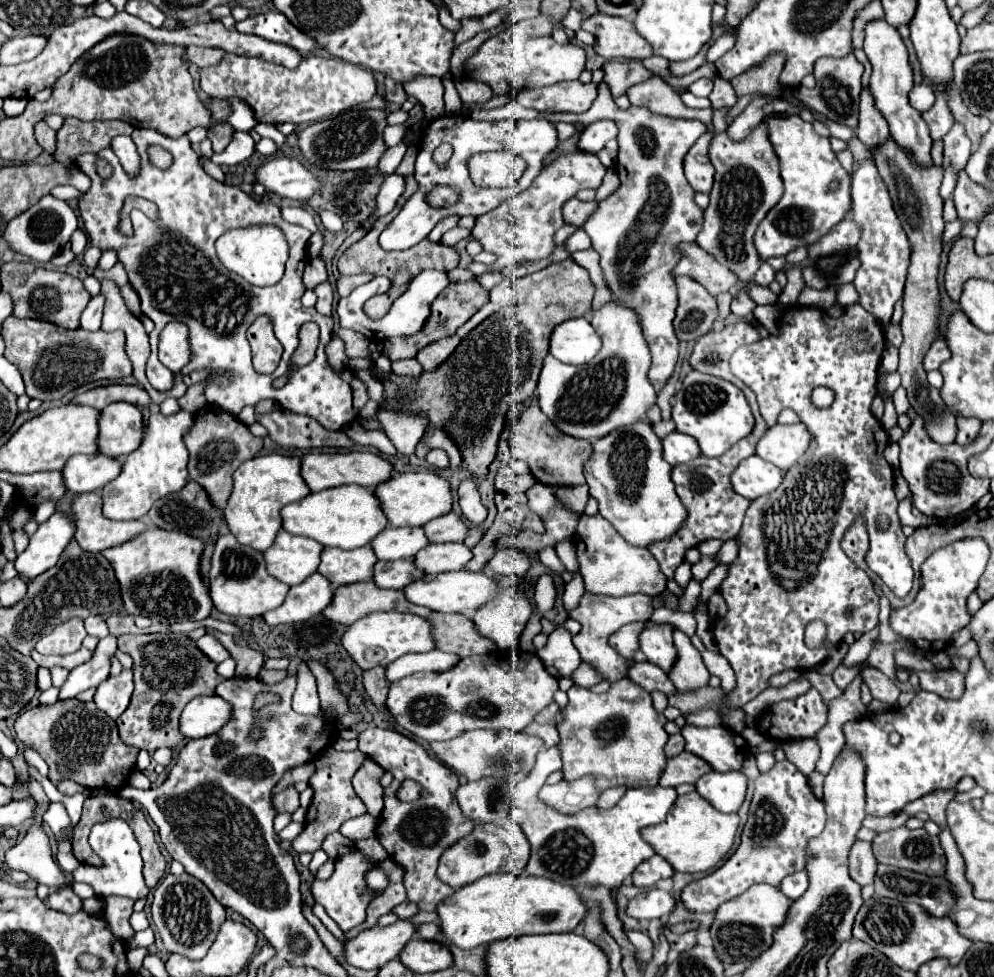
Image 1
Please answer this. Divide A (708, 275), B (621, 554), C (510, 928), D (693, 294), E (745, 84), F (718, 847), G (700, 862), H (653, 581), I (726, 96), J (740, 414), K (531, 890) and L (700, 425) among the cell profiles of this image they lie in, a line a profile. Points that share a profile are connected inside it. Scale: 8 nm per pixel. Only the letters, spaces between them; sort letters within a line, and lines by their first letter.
A
B H
C K
D
E
F G
I
J L

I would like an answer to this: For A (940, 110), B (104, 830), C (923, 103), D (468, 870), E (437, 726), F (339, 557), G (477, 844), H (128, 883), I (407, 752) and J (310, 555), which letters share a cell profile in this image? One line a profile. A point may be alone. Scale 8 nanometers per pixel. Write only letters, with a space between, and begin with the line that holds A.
A
B H
C
D G
E
F
I
J

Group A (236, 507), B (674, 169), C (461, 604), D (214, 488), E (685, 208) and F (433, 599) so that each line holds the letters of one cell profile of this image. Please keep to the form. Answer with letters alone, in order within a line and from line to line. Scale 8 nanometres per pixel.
A
B E
C F
D

